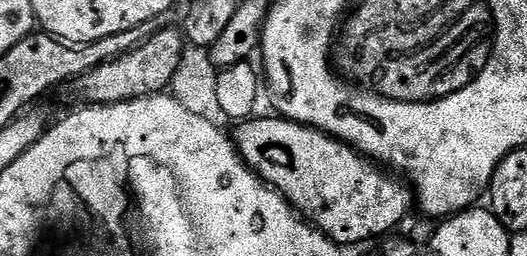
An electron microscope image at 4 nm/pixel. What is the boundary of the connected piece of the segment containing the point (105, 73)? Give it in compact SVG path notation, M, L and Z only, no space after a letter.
M161 28L138 48L114 60L103 62L98 68L75 79L74 86L80 89L85 103L98 106L108 106L112 102L129 102L142 96L161 93L174 76L185 47L186 39L179 29Z

